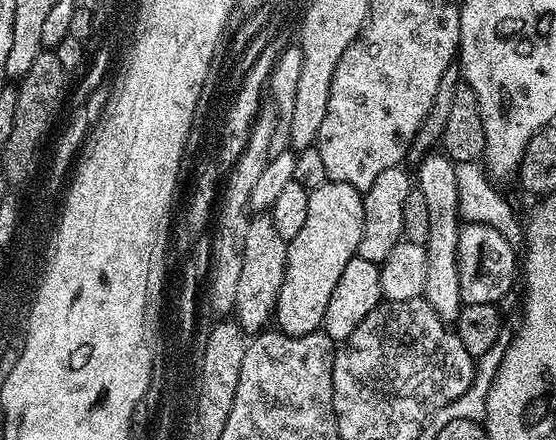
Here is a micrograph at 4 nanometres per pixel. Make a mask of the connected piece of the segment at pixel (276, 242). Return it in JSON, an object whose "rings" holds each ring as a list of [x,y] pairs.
{"rings":[[[258,213],[251,218],[248,225],[248,237],[245,238],[243,264],[240,281],[236,284],[233,318],[243,331],[258,333],[267,326],[266,323],[275,318],[274,307],[278,303],[280,285],[286,272],[286,249],[288,243],[276,233],[276,225],[270,220],[269,214]]]}

